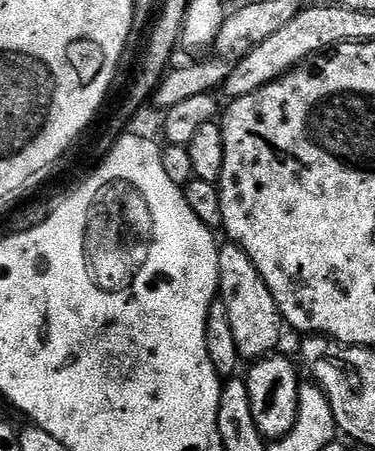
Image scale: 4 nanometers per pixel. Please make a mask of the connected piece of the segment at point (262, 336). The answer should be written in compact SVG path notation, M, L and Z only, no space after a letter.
M226 243L218 250L218 291L224 307L228 307L228 319L232 323L232 336L236 339L236 351L243 362L253 363L271 356L282 337L284 322L268 291L268 283L256 271L256 263L240 246Z

